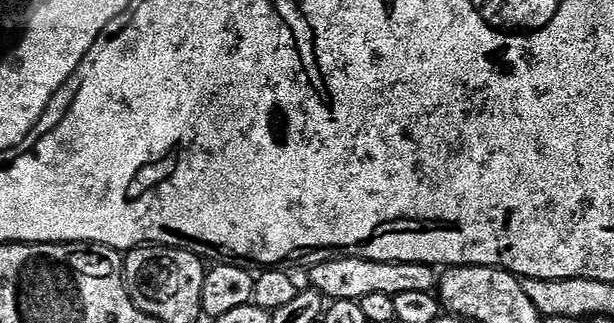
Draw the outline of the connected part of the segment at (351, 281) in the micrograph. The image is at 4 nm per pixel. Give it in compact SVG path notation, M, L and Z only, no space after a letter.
M331 258L328 262L318 262L311 267L312 282L311 289L318 291L328 300L359 300L362 296L371 296L374 292L382 292L382 296L390 296L397 298L402 292L433 292L438 286L438 270L437 267L428 266L424 262L375 262L374 260L366 260L365 258Z

